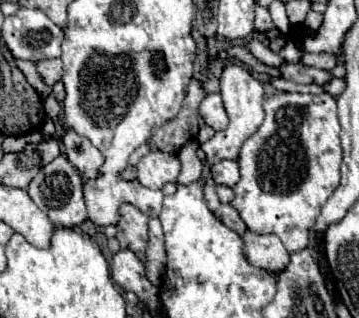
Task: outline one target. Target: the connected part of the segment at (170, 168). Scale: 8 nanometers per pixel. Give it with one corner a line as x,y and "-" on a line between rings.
151,150
137,164
137,180
147,188
163,188
167,182
177,182
181,162
173,154

